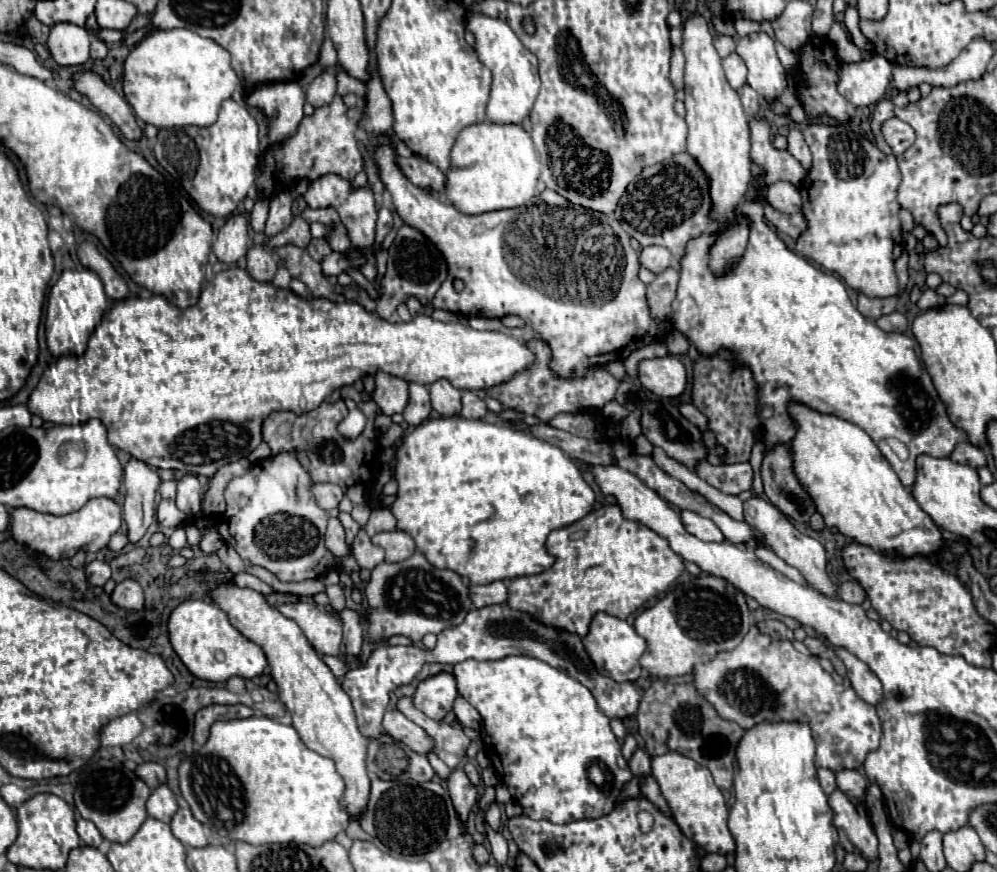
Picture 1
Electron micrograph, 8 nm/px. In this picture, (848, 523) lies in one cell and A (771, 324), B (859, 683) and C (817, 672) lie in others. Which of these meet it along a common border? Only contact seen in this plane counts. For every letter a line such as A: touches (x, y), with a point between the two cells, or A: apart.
A: touches (850, 422)
B: apart
C: apart

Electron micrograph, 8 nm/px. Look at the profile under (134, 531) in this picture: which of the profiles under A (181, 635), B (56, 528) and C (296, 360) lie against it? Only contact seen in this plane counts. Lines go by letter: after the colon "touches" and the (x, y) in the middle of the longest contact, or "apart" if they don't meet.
A: apart
B: touches (122, 512)
C: touches (144, 462)

